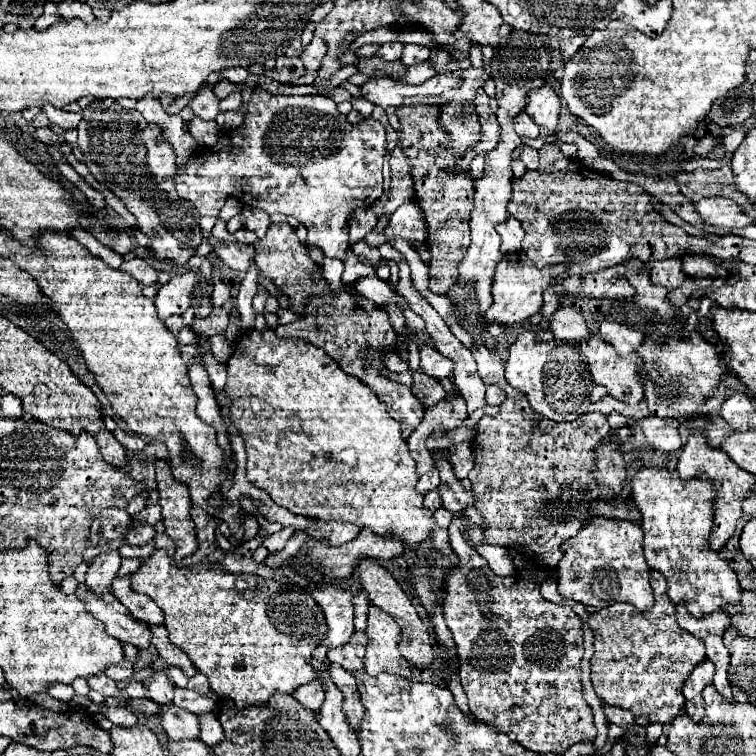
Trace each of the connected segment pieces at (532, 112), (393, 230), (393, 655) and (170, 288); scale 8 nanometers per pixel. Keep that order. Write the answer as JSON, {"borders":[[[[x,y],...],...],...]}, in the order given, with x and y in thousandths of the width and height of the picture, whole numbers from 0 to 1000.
{"borders":[[[[721,112],[710,120],[702,120],[694,147],[713,168],[718,168],[724,173],[734,173],[739,165],[742,134],[739,134],[737,123],[726,112]]],[[[544,266],[538,271],[525,274],[509,306],[512,316],[517,316],[517,311],[530,311],[544,319],[562,319],[567,311],[567,295],[562,292],[562,282],[557,279],[557,274]]],[[[488,803],[488,824],[485,824],[485,866],[480,872],[483,888],[496,896],[507,888],[528,893],[528,896],[544,896],[544,882],[528,864],[528,845],[530,845],[530,829],[522,824],[522,819],[504,808],[501,803]]],[[[258,358],[229,364],[218,377],[210,380],[210,388],[205,393],[210,422],[218,425],[226,417],[242,414],[255,401],[255,390],[261,382],[263,382],[263,366]]]]}

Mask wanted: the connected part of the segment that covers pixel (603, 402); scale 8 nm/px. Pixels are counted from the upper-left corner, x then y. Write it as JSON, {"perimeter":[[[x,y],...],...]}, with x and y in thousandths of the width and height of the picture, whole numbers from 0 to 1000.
{"perimeter":[[[800,522],[800,525],[792,528],[790,533],[782,533],[782,536],[779,536],[779,544],[792,544],[792,546],[798,546],[798,549],[806,549],[806,546],[811,546],[811,544],[821,546],[821,530],[813,528],[813,525],[808,525],[808,522]]]}

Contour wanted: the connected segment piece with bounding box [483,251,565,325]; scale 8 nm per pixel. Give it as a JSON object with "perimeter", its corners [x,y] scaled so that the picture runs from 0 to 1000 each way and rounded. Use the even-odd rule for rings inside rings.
{"perimeter":[[[692,332],[667,337],[652,369],[652,403],[644,409],[639,422],[644,427],[660,427],[660,430],[676,430],[692,422],[700,422],[708,417],[718,403],[718,385],[726,380],[726,374],[734,366],[742,366],[747,361],[745,351],[724,351],[718,356],[710,356],[697,341]]]}

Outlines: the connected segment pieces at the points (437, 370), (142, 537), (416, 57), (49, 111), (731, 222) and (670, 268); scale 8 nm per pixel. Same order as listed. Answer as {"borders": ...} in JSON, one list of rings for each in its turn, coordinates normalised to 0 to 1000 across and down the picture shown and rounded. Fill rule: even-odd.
{"borders":[[[[562,456],[554,470],[557,470],[557,488],[560,488],[560,493],[567,496],[567,499],[589,501],[589,499],[594,499],[594,496],[599,493],[599,488],[602,488],[599,478],[591,475],[591,472],[586,472],[581,464],[575,464],[575,459]]],[[[179,692],[173,694],[165,716],[171,721],[192,721],[205,710],[205,700],[200,694],[189,694],[189,692]]],[[[536,60],[533,73],[530,73],[530,83],[533,86],[554,86],[560,81],[565,81],[570,73],[567,62],[557,62],[557,60]]],[[[65,139],[57,142],[57,149],[65,155],[67,163],[78,165],[81,171],[97,171],[97,168],[102,168],[104,160],[107,160],[107,152],[104,152],[104,149],[81,147],[81,144],[73,144],[73,142],[65,142]]],[[[933,261],[919,269],[919,279],[930,290],[930,295],[951,303],[993,298],[993,290],[964,261]]],[[[888,340],[888,343],[880,343],[880,345],[864,345],[858,364],[861,364],[861,374],[877,377],[885,385],[896,382],[906,372],[901,340]]]]}

